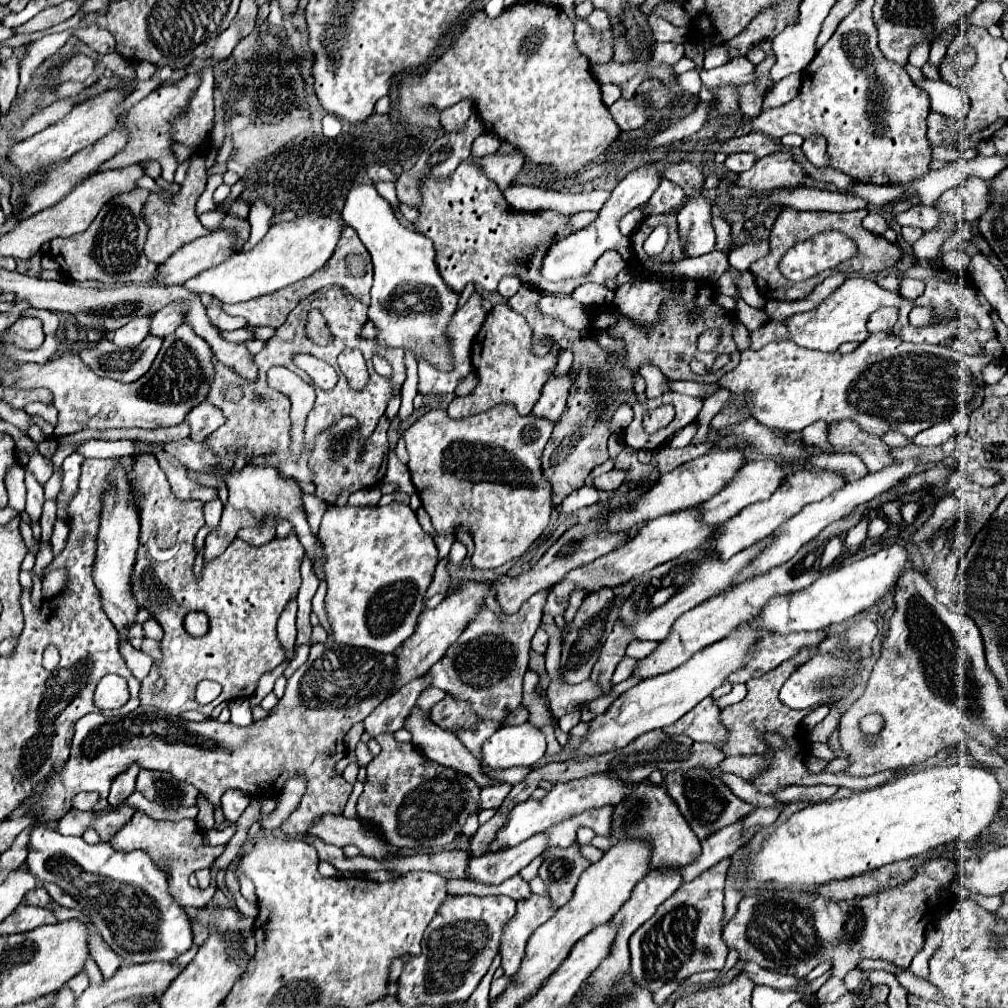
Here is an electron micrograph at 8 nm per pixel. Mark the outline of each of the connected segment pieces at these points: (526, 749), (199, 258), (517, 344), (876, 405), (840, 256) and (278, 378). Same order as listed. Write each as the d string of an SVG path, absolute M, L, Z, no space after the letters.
M530 723L506 725L482 745L482 763L490 769L532 767L546 753L546 739Z
M214 231L204 237L198 237L196 241L184 245L176 253L172 253L156 271L154 281L158 285L182 285L188 281L188 277L194 277L196 273L218 265L224 261L224 257L230 257L234 253L232 249L232 233Z
M504 303L494 305L488 311L482 323L482 329L472 345L472 365L476 373L480 369L480 383L470 395L456 397L448 405L448 415L452 419L470 417L480 411L488 411L492 409L492 405L498 405L502 401L514 403L520 415L530 415L534 403L540 397L544 383L550 379L550 375L556 369L558 353L560 353L560 347L552 349L544 357L536 357L532 353L532 329L528 327L526 319Z
M892 307L878 309L868 319L868 329L872 335L852 353L812 353L808 349L800 349L794 341L782 339L764 345L760 351L742 351L740 363L736 369L728 371L718 383L734 395L748 395L752 401L752 417L770 429L782 431L802 431L814 421L842 421L852 419L864 431L882 437L886 431L900 431L906 437L916 437L920 431L942 423L952 417L954 411L976 401L980 407L984 399L982 367L988 365L988 355L962 355L954 349L940 345L912 345L892 337L890 329L896 323L898 313Z
M840 231L818 233L808 241L802 241L788 249L780 259L780 271L790 281L806 281L826 269L856 257L856 243L852 237Z
M272 367L270 369L270 387L286 393L292 401L292 443L291 452L299 456L303 452L302 439L304 439L304 423L306 415L314 405L314 387L304 383L296 373L284 369L284 367Z

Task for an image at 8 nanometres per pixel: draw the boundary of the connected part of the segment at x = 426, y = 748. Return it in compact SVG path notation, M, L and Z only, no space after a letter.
M418 707L412 709L412 717L408 717L406 729L412 733L412 743L416 745L416 749L420 749L422 755L428 757L430 761L436 761L444 767L452 767L468 775L480 787L500 783L482 771L480 761L458 741L454 733L444 731L438 725L434 725L426 717L426 713L420 711Z

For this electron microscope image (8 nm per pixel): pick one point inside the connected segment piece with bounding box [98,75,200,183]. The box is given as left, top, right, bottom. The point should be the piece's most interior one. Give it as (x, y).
(148, 123)

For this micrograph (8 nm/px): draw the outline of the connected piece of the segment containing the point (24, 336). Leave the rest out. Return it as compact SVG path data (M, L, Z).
M20 317L4 335L6 343L14 343L16 347L24 349L36 349L44 341L42 333L42 321L36 317Z

